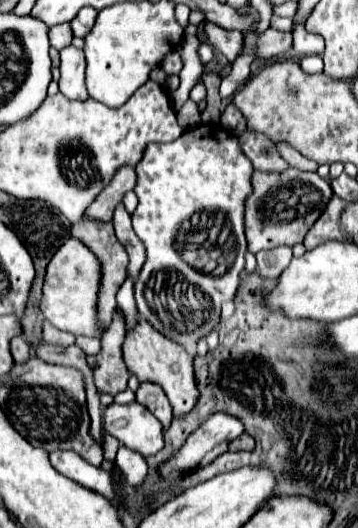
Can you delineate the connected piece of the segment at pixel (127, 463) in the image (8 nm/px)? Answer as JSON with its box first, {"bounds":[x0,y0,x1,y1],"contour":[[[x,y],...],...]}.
{"bounds":[114,445,148,485],"contour":[[[120,445],[114,463],[126,475],[126,481],[130,485],[140,485],[144,481],[144,477],[148,475],[148,465],[146,465],[144,457],[124,445]]]}

